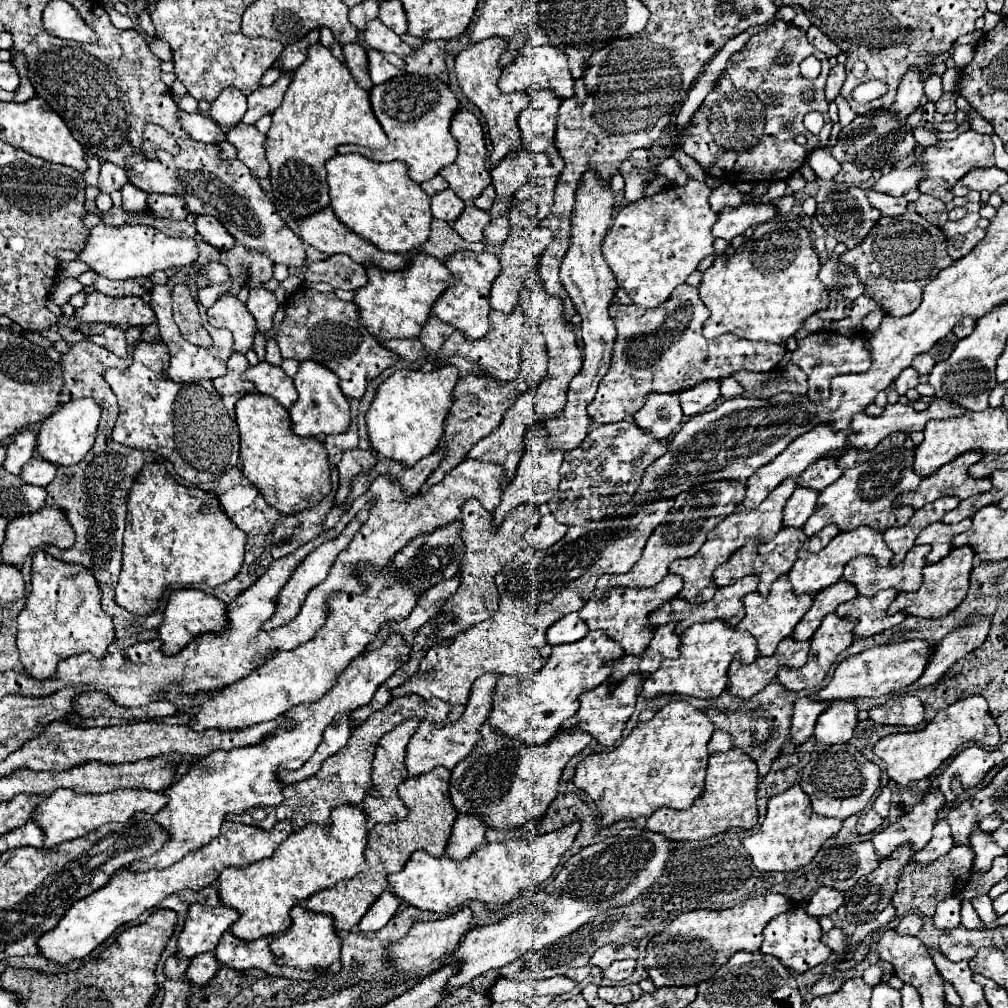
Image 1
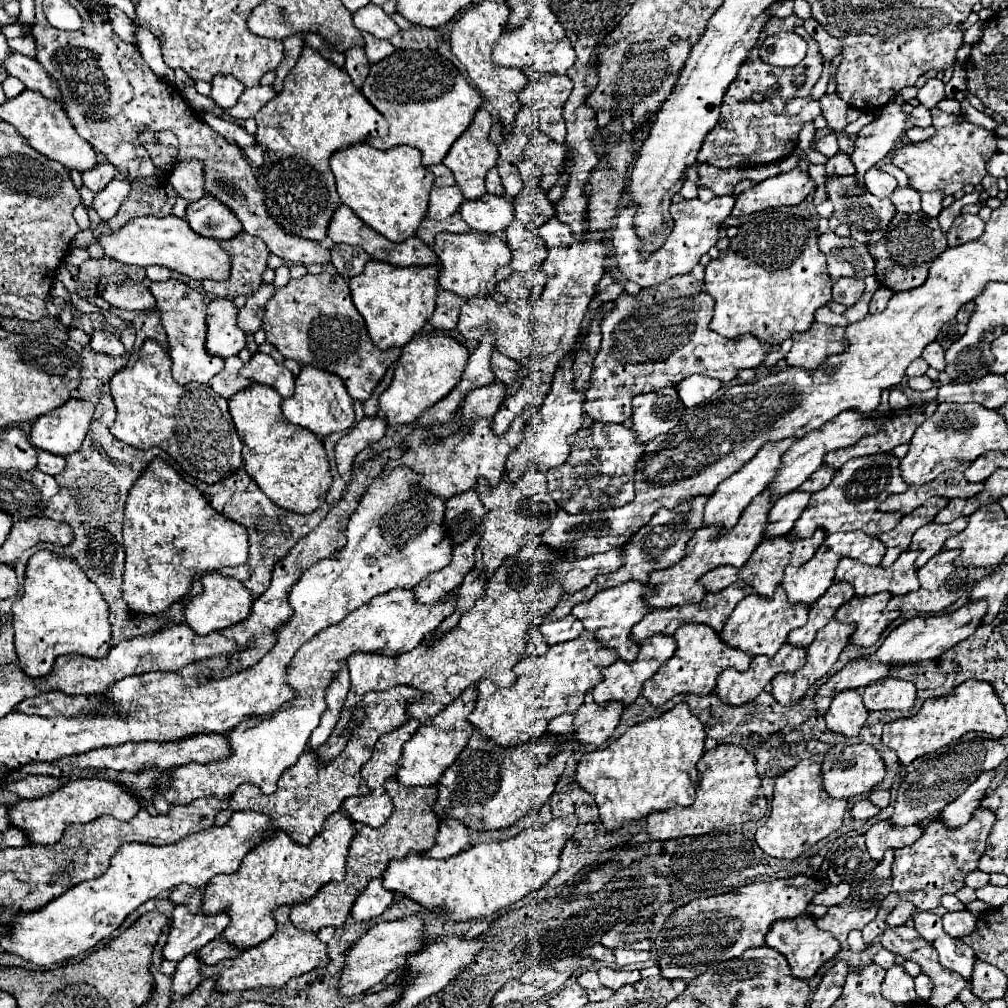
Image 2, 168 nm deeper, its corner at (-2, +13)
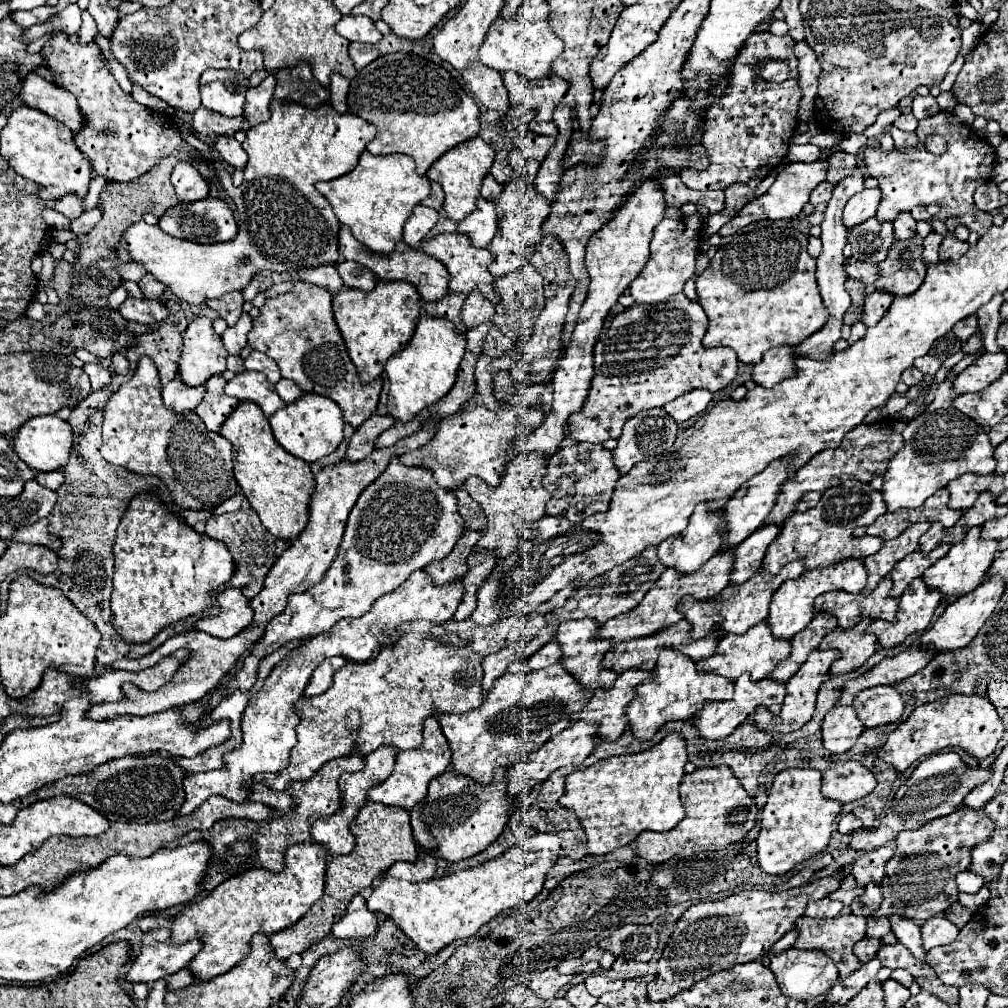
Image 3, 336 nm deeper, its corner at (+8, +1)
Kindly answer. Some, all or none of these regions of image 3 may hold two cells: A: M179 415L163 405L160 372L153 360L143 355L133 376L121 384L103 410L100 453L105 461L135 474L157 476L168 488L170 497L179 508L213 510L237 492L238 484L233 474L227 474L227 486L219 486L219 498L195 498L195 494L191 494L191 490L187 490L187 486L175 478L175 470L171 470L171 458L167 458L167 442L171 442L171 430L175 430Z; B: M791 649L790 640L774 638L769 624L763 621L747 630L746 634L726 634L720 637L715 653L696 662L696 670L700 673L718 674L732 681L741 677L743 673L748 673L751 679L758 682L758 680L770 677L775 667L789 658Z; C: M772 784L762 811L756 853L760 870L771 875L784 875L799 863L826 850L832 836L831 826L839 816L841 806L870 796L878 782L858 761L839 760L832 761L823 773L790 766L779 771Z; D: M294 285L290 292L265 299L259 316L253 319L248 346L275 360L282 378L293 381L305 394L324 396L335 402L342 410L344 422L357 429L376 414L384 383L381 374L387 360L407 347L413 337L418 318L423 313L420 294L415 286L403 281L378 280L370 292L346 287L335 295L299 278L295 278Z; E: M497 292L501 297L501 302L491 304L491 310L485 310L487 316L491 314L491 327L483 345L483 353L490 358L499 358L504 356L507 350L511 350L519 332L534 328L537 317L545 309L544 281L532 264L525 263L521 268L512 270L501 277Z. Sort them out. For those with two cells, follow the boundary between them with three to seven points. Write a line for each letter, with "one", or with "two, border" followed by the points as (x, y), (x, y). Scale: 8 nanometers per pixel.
A: one
B: one
C: two, border (822, 773), (820, 791), (826, 797), (840, 801), (843, 804)
D: two, border (332, 295), (332, 318), (358, 378), (366, 384), (380, 377)
E: one

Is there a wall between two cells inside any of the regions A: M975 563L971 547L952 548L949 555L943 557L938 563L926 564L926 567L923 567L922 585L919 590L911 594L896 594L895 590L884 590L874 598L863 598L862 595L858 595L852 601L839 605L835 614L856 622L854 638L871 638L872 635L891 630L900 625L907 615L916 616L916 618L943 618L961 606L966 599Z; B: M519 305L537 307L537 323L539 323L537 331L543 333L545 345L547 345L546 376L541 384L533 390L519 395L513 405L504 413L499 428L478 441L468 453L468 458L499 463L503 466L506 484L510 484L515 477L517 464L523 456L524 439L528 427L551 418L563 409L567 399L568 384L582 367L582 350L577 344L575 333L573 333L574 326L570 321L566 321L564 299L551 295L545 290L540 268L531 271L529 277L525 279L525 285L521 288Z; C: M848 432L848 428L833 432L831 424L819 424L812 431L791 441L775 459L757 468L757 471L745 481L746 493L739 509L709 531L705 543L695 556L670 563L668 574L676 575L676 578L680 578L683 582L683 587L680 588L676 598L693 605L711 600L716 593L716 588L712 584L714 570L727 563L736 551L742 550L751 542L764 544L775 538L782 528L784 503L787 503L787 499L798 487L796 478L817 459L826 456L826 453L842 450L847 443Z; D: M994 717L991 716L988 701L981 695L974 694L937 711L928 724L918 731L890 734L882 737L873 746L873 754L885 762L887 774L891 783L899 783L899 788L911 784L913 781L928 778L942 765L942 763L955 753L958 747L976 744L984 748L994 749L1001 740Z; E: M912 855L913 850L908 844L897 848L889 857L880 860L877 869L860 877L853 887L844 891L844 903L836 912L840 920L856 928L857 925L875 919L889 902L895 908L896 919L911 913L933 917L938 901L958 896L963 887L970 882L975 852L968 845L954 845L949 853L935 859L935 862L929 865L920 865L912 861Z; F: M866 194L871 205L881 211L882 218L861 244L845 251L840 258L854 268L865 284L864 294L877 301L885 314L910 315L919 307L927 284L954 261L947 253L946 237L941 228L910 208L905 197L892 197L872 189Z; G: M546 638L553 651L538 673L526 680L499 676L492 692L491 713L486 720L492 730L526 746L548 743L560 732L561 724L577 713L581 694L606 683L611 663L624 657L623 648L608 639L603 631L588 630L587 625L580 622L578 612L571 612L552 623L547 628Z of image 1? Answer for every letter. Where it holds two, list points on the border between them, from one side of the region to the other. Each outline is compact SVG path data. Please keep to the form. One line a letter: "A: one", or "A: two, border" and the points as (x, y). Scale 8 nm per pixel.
A: two, border (897, 594), (886, 611), (890, 615), (900, 612), (906, 615)
B: one
C: two, border (795, 478), (785, 478), (756, 506), (750, 509), (739, 509)
D: one
E: two, border (911, 860), (898, 872), (896, 886), (890, 898), (891, 901)
F: two, border (909, 207), (896, 216), (882, 216)
G: two, border (589, 630), (585, 636), (577, 641), (556, 645), (553, 648)

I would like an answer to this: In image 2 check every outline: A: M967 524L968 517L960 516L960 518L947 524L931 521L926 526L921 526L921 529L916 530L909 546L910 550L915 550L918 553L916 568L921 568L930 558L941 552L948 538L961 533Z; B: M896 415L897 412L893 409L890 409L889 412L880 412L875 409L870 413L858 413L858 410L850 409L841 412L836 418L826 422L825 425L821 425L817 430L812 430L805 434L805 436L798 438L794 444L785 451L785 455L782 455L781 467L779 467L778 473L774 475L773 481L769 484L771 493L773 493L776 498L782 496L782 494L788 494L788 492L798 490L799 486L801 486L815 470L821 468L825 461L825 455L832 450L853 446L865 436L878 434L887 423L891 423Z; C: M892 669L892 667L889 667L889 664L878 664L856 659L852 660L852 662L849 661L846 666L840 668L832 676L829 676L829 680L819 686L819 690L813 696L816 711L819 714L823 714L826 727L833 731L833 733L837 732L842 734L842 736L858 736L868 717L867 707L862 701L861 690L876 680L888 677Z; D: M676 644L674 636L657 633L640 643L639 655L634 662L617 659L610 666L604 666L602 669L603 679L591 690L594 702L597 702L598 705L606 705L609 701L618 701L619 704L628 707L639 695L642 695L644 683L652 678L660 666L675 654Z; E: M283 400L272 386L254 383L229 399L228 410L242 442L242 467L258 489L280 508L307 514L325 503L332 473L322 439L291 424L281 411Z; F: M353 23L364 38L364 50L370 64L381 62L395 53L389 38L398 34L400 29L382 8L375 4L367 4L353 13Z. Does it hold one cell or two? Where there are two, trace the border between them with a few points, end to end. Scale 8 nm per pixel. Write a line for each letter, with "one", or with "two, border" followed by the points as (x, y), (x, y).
A: one
B: one
C: two, border (860, 690), (858, 688), (849, 688), (839, 692), (832, 699), (829, 707), (823, 714)
D: one
E: one
F: two, border (362, 33), (367, 32), (388, 41)

